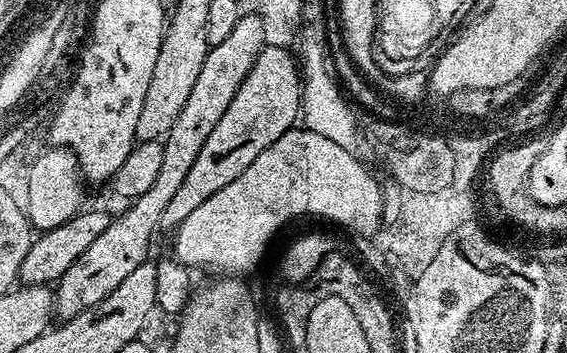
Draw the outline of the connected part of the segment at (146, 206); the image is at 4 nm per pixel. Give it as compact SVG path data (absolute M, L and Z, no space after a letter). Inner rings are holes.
M187 97L187 105L183 105L183 113L179 113L175 125L169 130L169 134L164 140L163 165L151 189L148 189L147 193L143 193L142 196L134 198L128 204L130 207L118 219L116 216L110 222L107 229L95 239L94 244L58 280L55 287L54 308L56 316L60 320L73 319L79 312L102 303L112 291L119 289L119 285L123 281L127 281L127 277L131 277L131 273L135 273L135 269L139 269L141 263L150 258L149 242L153 239L153 227L155 229L161 227L161 211L167 205L167 201L171 201L171 197L175 197L175 189L179 189L179 185L183 185L183 177L187 177L187 169L191 169L195 157L199 157L199 149L203 149L203 141L207 141L207 137L211 137L211 129L215 129L215 125L219 125L219 117L223 117L223 113L227 113L227 107L221 107L221 111L217 111L217 107L213 107L213 99Z

